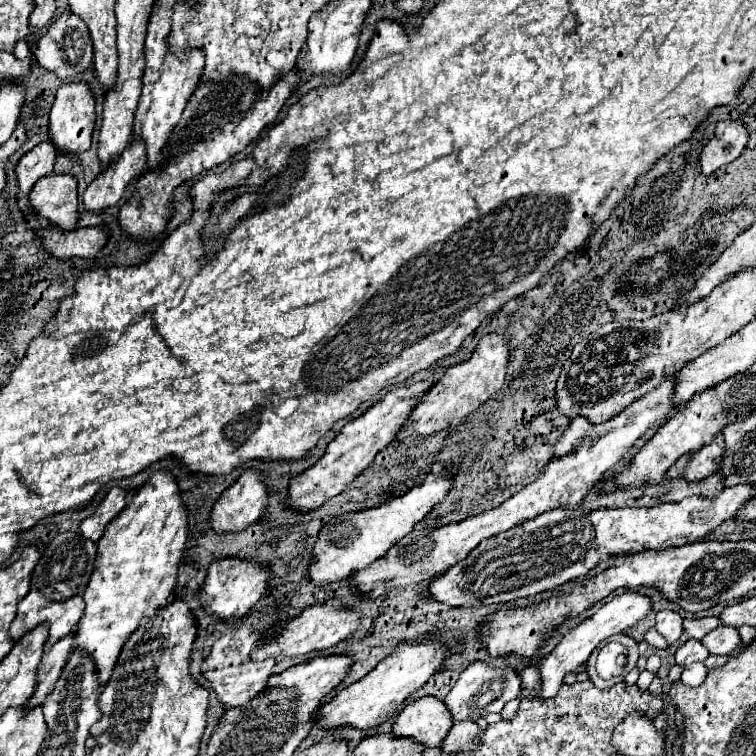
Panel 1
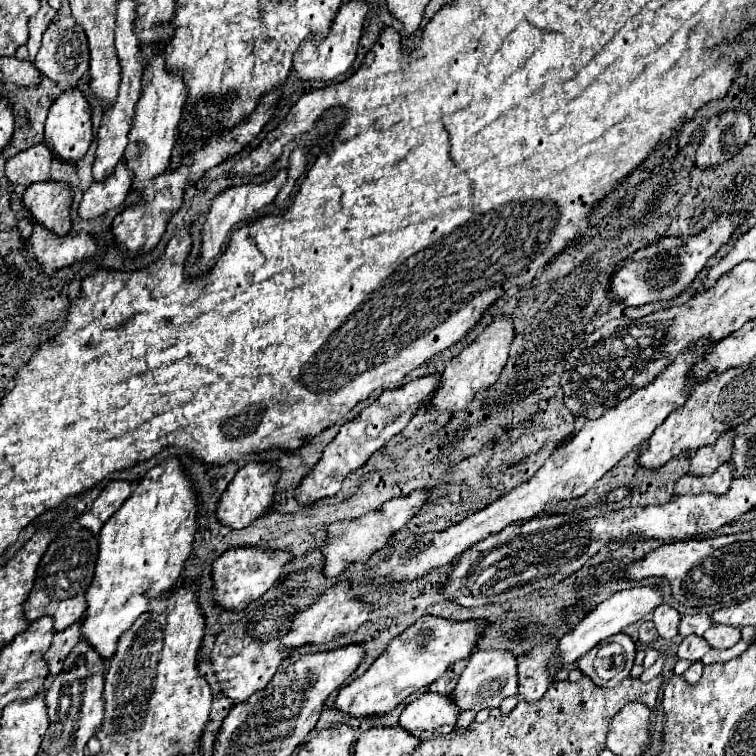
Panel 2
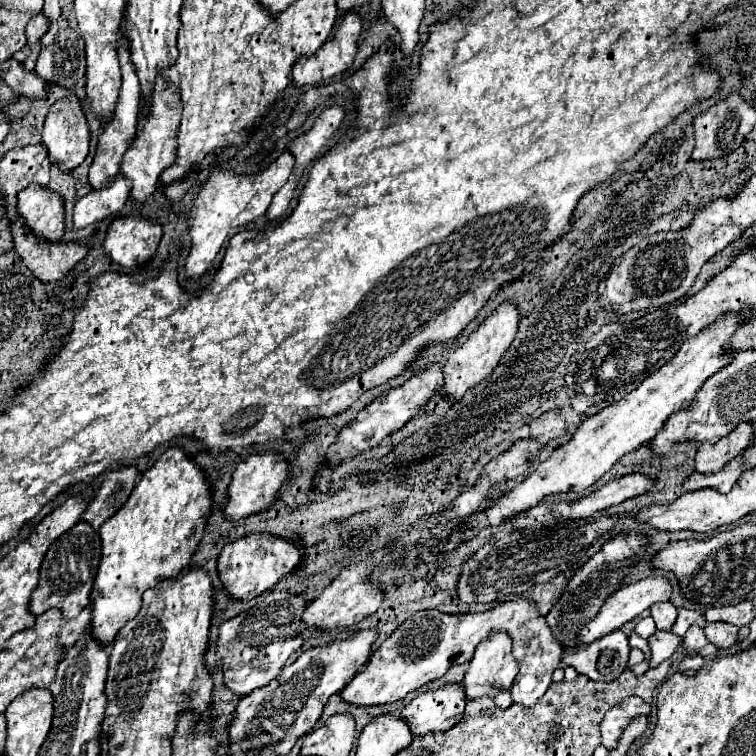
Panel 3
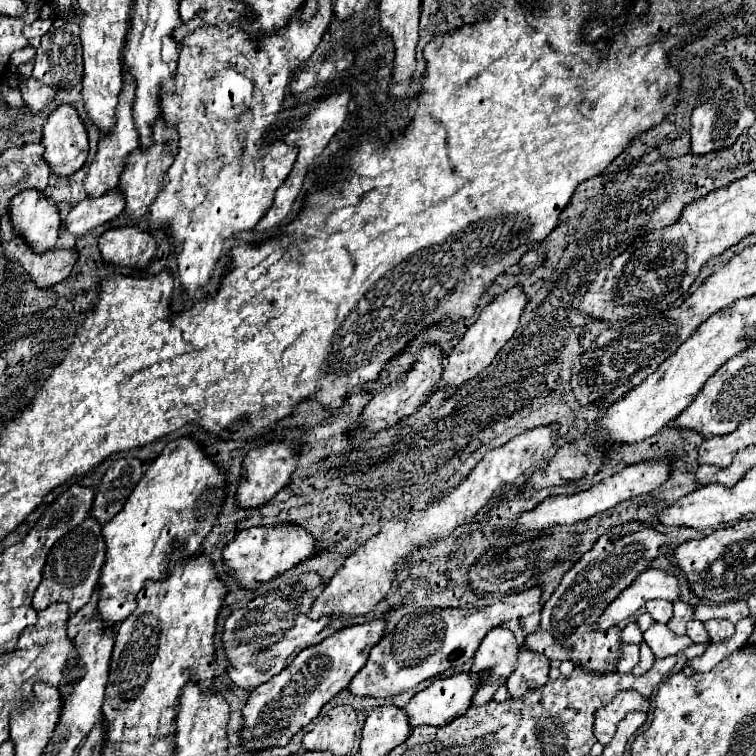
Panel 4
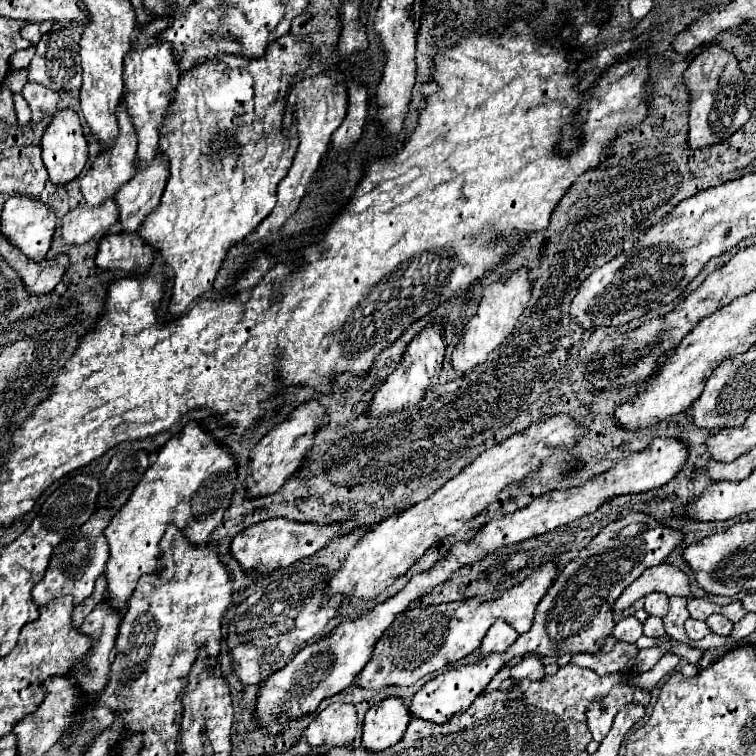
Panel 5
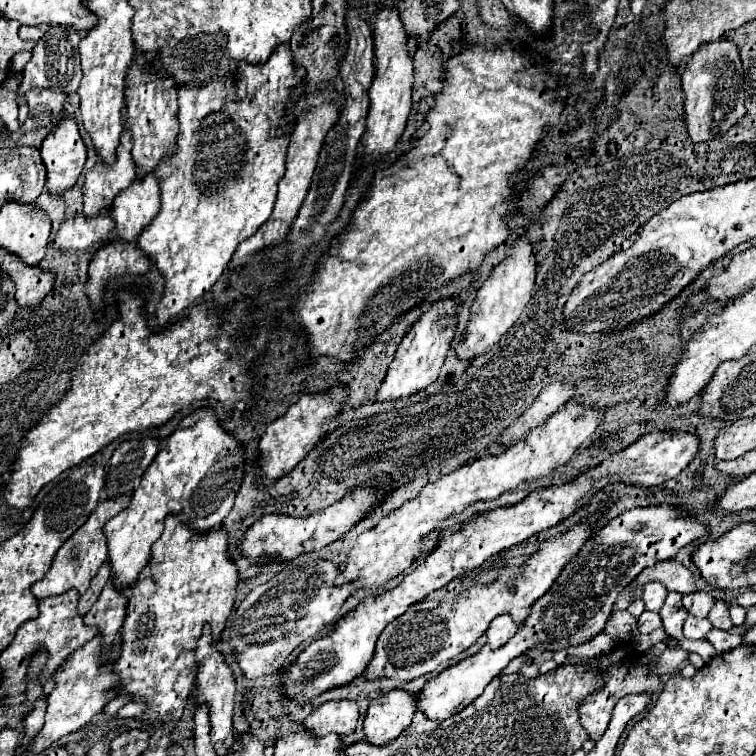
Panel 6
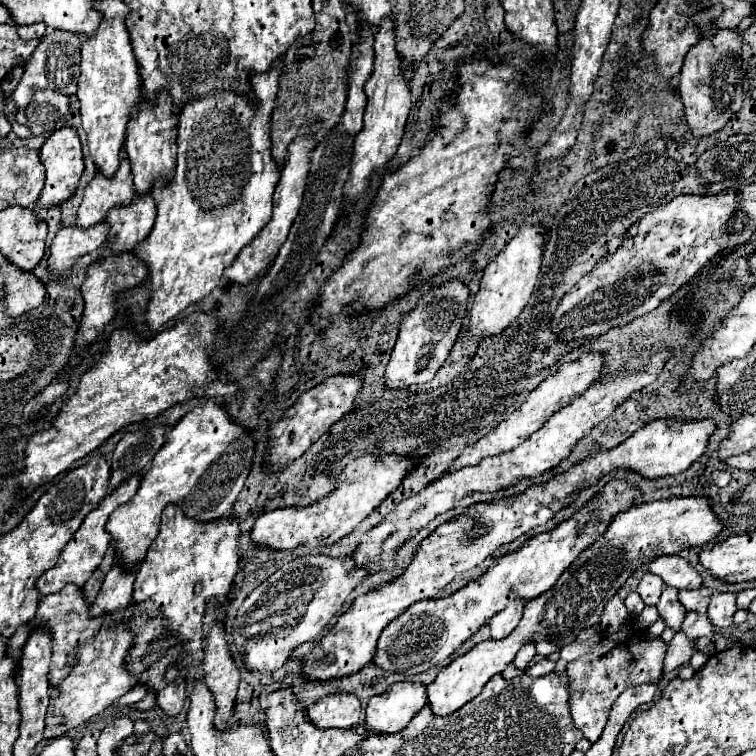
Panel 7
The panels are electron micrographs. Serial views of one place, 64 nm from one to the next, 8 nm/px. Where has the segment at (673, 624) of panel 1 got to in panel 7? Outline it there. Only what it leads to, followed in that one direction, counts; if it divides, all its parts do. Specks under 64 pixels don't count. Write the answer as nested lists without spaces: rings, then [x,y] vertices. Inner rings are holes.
[[[646,572],[646,574],[640,578],[636,592],[638,592],[640,598],[644,600],[644,604],[656,604],[658,598],[660,598],[660,592],[662,592],[662,580],[660,580],[656,574]]]

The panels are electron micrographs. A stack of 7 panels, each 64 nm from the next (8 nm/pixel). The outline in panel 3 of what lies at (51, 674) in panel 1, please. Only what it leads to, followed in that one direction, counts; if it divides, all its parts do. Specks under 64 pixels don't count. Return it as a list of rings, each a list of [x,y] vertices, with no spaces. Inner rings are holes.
[[[92,604],[86,606],[76,618],[64,622],[64,626],[62,626],[62,630],[60,630],[60,642],[64,642],[66,650],[68,650],[70,646],[74,646],[76,638],[90,626],[90,616],[92,616]]]

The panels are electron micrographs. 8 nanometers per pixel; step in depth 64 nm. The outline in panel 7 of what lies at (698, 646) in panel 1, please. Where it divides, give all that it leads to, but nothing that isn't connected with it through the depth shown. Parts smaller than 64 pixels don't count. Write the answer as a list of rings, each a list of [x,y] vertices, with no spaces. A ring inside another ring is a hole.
[[[694,610],[686,612],[686,618],[682,622],[682,632],[690,634],[692,638],[702,638],[702,636],[708,636],[710,638],[714,634],[712,628],[714,626],[708,620],[708,616],[706,614],[700,614],[700,612],[694,612]]]

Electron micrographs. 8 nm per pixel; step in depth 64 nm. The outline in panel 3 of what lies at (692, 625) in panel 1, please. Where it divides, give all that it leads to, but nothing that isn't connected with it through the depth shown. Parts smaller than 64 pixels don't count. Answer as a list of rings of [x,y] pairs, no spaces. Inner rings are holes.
[[[678,608],[678,618],[676,618],[674,626],[672,626],[672,632],[678,634],[678,636],[684,636],[686,630],[688,630],[688,626],[692,626],[692,624],[698,624],[698,626],[704,626],[706,624],[702,612],[700,610]]]

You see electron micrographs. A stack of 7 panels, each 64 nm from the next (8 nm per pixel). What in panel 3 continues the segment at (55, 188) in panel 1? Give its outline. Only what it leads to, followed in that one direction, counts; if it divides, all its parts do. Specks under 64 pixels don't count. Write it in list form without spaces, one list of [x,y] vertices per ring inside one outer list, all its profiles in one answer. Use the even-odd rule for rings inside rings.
[[[28,186],[18,194],[18,214],[30,232],[46,242],[58,242],[64,234],[62,198],[44,186]]]

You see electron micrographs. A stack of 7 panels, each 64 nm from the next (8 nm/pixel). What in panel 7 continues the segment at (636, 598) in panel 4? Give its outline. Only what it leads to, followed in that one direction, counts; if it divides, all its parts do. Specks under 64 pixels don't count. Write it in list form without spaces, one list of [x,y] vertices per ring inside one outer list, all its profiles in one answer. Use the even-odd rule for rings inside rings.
[[[658,556],[656,560],[650,562],[648,572],[658,574],[668,586],[672,588],[700,588],[702,586],[702,578],[700,572],[682,556]]]

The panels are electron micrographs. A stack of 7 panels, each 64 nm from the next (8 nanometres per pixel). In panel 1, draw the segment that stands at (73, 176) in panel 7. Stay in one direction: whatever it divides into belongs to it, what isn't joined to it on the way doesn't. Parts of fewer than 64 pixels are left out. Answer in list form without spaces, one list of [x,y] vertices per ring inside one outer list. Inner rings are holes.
[[[64,84],[60,86],[56,100],[50,110],[50,140],[58,152],[66,156],[82,156],[92,144],[92,130],[94,130],[94,98],[86,84]]]

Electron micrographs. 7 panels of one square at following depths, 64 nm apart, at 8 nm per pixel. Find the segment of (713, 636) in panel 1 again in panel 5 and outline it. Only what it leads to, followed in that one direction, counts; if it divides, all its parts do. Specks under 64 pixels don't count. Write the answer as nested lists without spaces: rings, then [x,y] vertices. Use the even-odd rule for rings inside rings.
[[[712,614],[712,616],[706,620],[706,624],[708,624],[710,630],[716,632],[716,634],[730,634],[730,632],[732,632],[732,622],[730,622],[724,614]]]

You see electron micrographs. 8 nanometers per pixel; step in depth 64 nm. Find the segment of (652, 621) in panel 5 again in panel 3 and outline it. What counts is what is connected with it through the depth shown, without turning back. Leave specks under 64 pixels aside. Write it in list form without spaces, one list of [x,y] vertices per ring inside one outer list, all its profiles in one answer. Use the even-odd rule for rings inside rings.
[[[656,630],[652,636],[648,636],[648,644],[652,650],[652,664],[660,664],[680,650],[682,638],[666,630]]]

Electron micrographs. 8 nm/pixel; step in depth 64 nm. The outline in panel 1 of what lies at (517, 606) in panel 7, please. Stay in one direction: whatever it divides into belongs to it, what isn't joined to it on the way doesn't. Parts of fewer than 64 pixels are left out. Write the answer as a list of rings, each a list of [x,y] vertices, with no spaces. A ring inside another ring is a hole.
[[[474,660],[460,674],[458,682],[450,690],[450,694],[444,698],[444,704],[452,712],[454,720],[460,720],[460,718],[478,720],[486,716],[488,712],[502,712],[504,704],[516,698],[518,694],[520,694],[520,678],[514,668],[494,668],[486,660]]]

